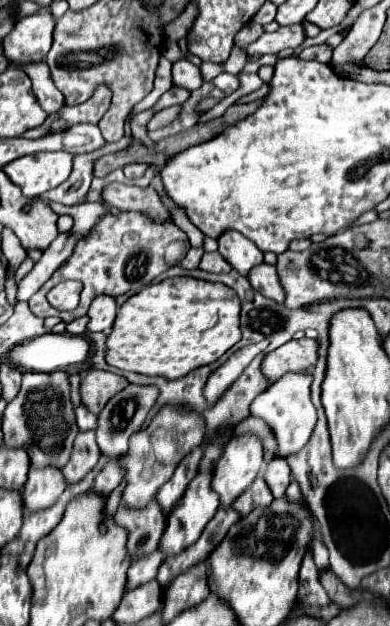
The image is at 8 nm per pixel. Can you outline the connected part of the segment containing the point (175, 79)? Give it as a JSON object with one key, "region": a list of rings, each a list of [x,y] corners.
{"region":[[[178,60],[172,64],[172,84],[184,86],[188,90],[196,90],[202,84],[200,70],[188,60]]]}

